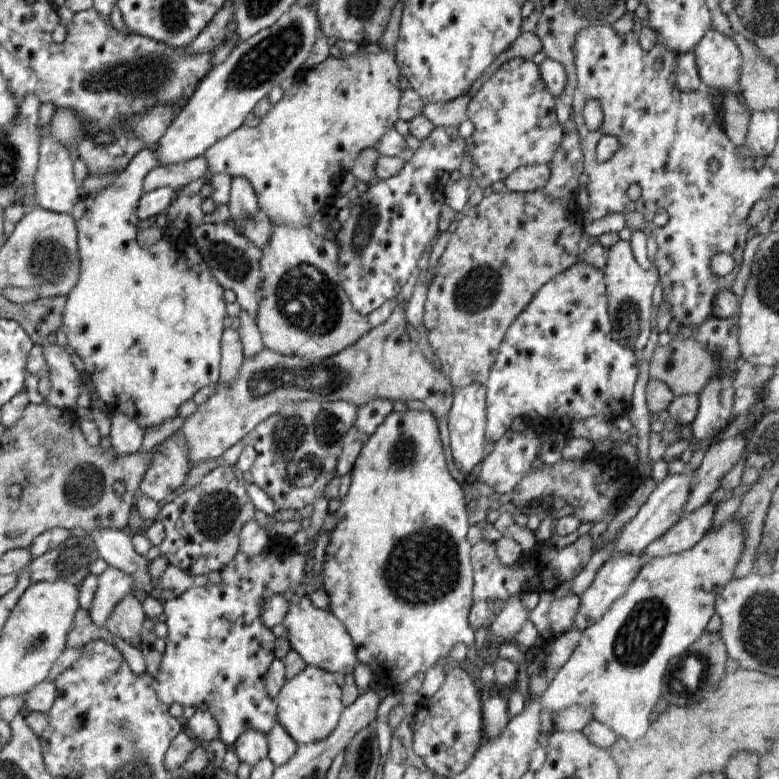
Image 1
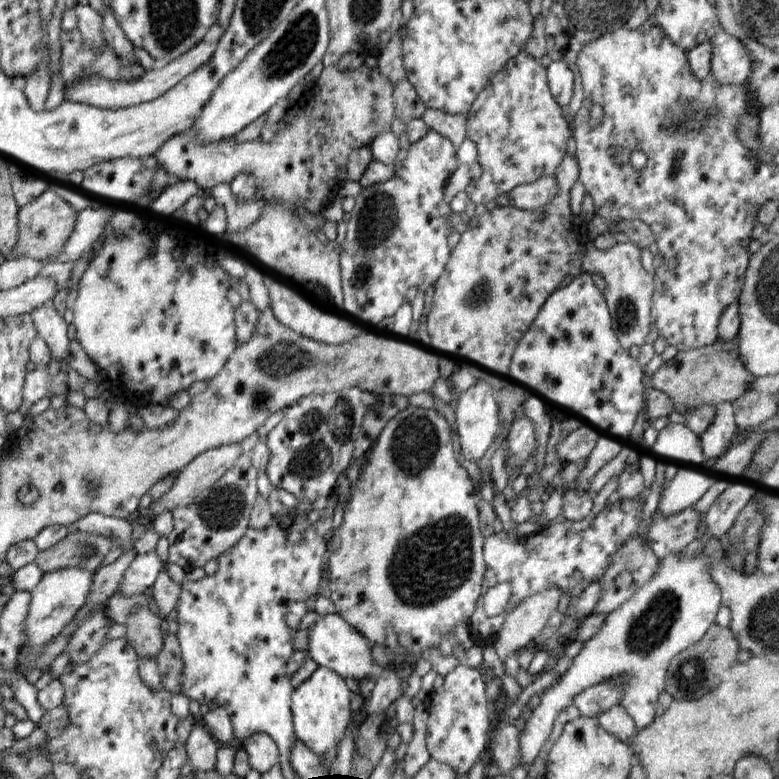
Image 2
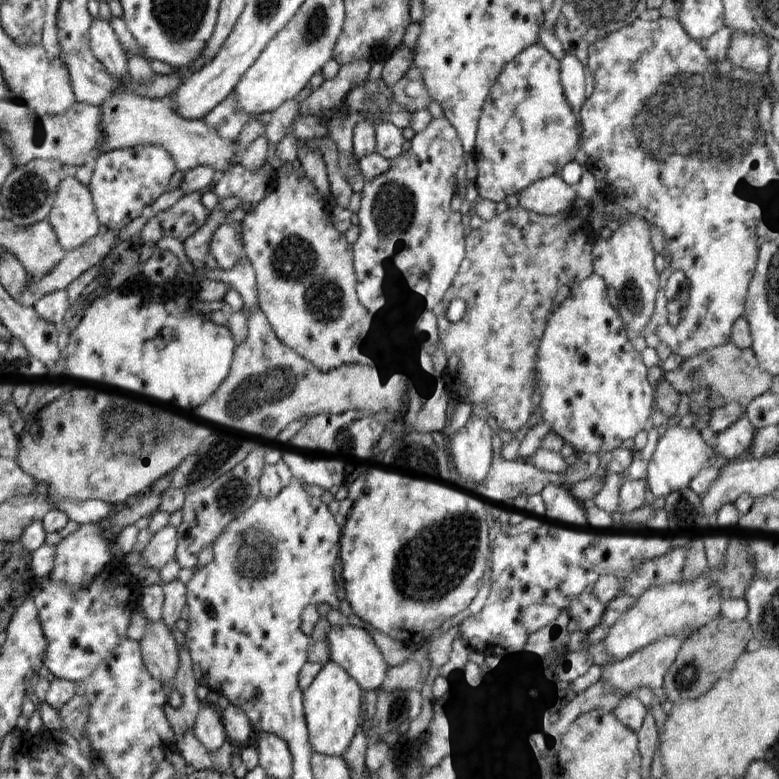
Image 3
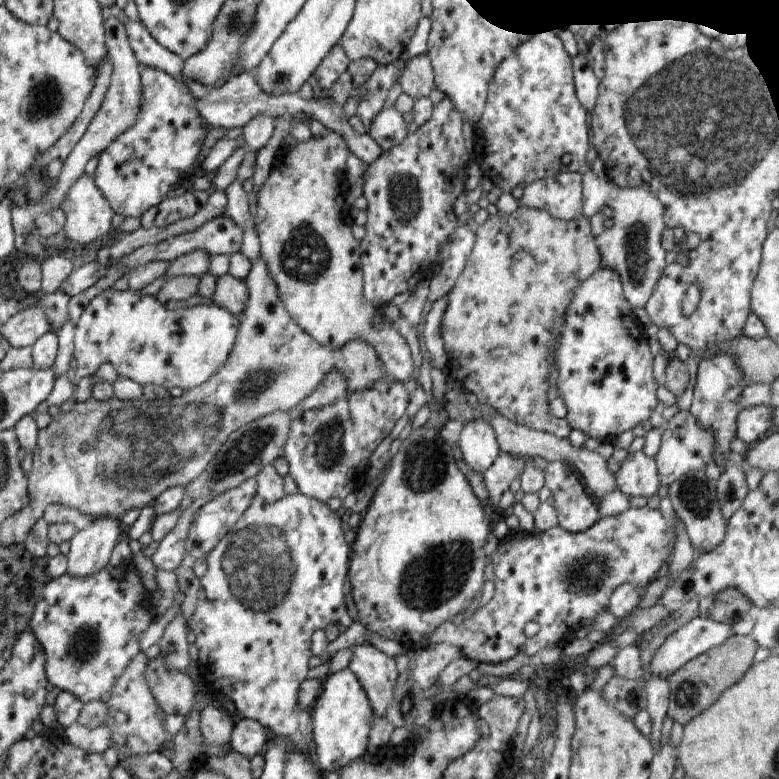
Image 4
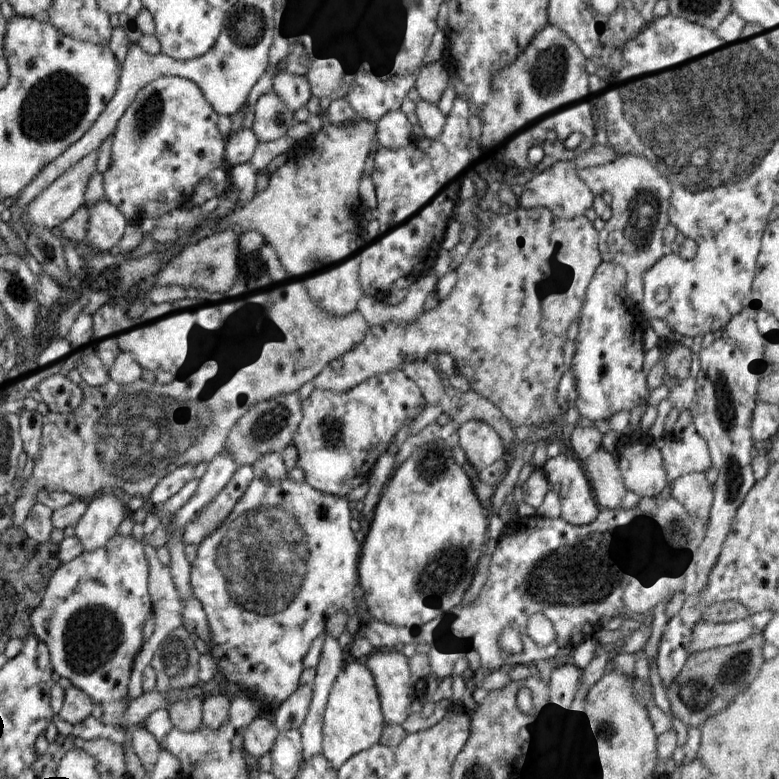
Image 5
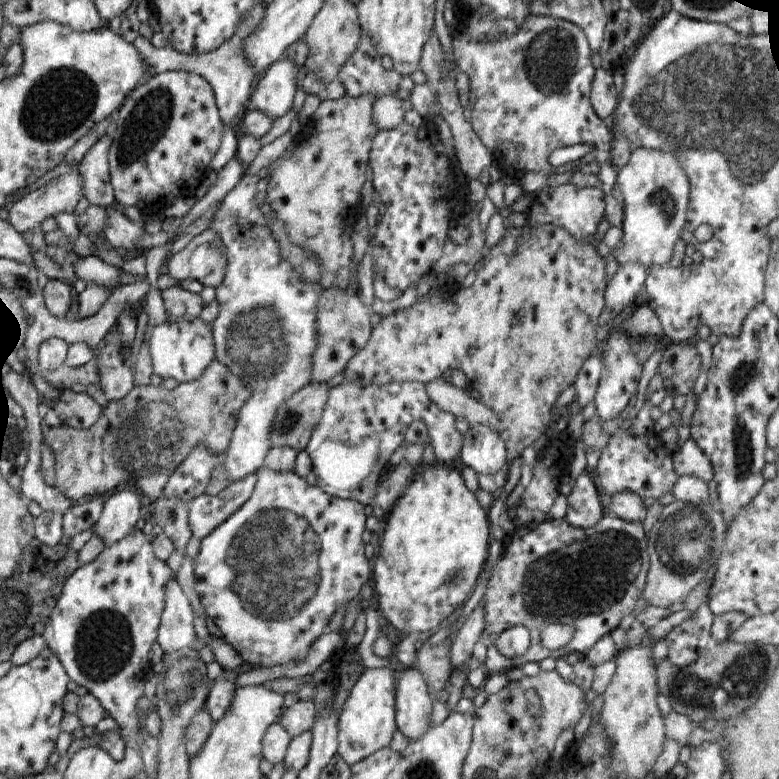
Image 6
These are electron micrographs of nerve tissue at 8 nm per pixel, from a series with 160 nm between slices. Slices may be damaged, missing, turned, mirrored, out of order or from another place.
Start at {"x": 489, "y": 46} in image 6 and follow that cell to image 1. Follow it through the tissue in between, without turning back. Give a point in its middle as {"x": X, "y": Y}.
{"x": 515, "y": 118}

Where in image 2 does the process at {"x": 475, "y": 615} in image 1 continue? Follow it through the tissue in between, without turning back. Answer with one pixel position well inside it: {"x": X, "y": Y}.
{"x": 550, "y": 557}

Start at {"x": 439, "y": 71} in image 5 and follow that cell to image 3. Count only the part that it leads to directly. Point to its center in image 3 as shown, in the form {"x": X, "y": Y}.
{"x": 411, "y": 92}

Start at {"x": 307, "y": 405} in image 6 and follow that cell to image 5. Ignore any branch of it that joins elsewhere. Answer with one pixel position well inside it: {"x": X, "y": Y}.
{"x": 268, "y": 427}

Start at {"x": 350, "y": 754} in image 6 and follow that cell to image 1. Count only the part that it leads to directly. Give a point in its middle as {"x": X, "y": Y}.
{"x": 309, "y": 706}

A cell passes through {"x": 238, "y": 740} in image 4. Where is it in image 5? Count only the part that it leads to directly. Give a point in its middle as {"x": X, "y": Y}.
{"x": 258, "y": 738}

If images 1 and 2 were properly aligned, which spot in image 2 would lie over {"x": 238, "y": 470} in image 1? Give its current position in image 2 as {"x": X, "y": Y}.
{"x": 241, "y": 464}

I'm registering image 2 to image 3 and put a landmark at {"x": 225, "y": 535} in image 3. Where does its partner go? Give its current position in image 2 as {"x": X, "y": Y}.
{"x": 224, "y": 547}

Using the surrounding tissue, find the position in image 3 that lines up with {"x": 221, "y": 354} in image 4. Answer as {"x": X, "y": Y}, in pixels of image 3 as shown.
{"x": 218, "y": 369}

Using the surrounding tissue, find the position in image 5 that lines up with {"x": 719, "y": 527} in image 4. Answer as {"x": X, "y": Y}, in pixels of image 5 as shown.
{"x": 718, "y": 524}

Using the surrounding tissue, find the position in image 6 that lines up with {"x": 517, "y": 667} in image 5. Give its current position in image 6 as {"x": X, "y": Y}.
{"x": 519, "y": 670}

